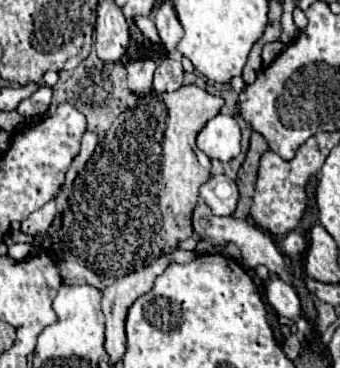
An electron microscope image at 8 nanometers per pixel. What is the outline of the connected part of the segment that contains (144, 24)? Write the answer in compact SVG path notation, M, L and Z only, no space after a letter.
M146 16L146 18L138 18L138 28L142 30L142 34L152 42L152 44L160 44L162 46L162 40L158 36L158 30L154 26L154 18L152 16Z

